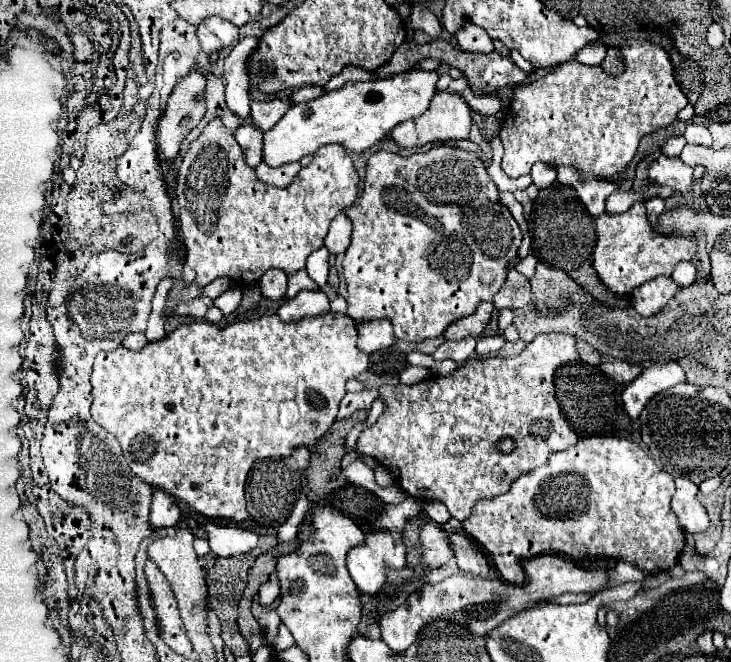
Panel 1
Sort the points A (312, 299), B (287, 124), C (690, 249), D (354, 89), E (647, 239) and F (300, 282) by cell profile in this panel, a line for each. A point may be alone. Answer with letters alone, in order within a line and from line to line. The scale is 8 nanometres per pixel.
A
B D
C E
F

